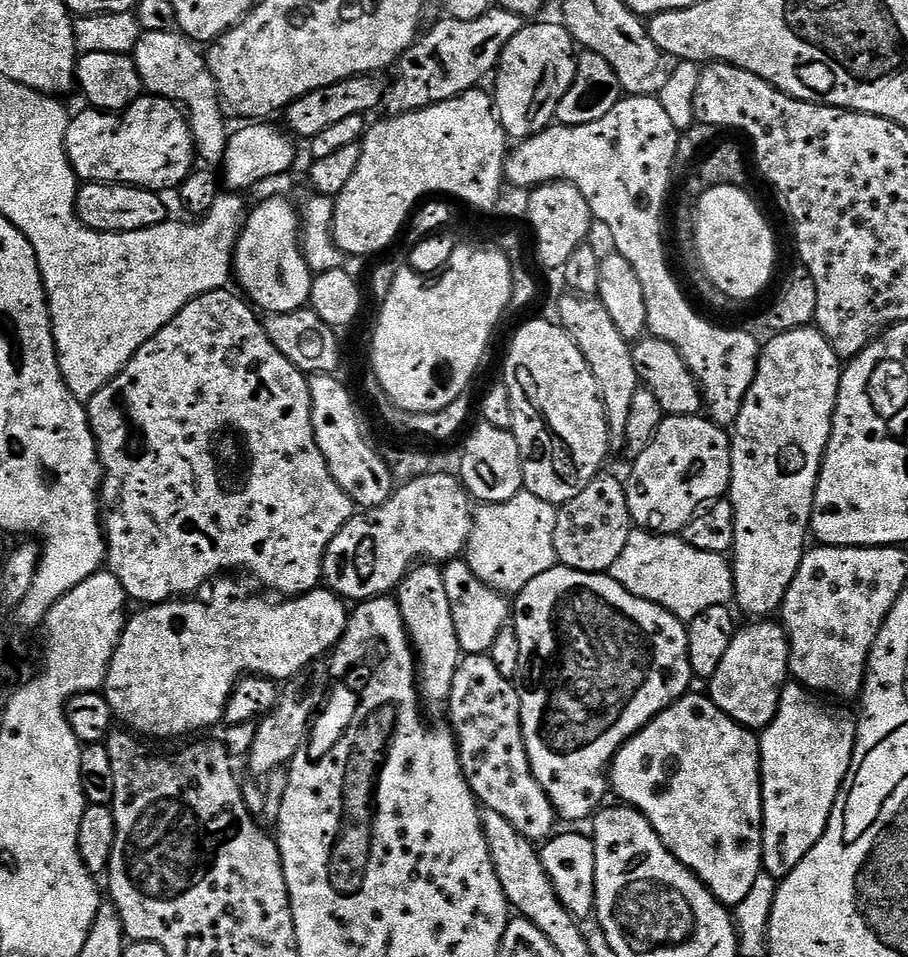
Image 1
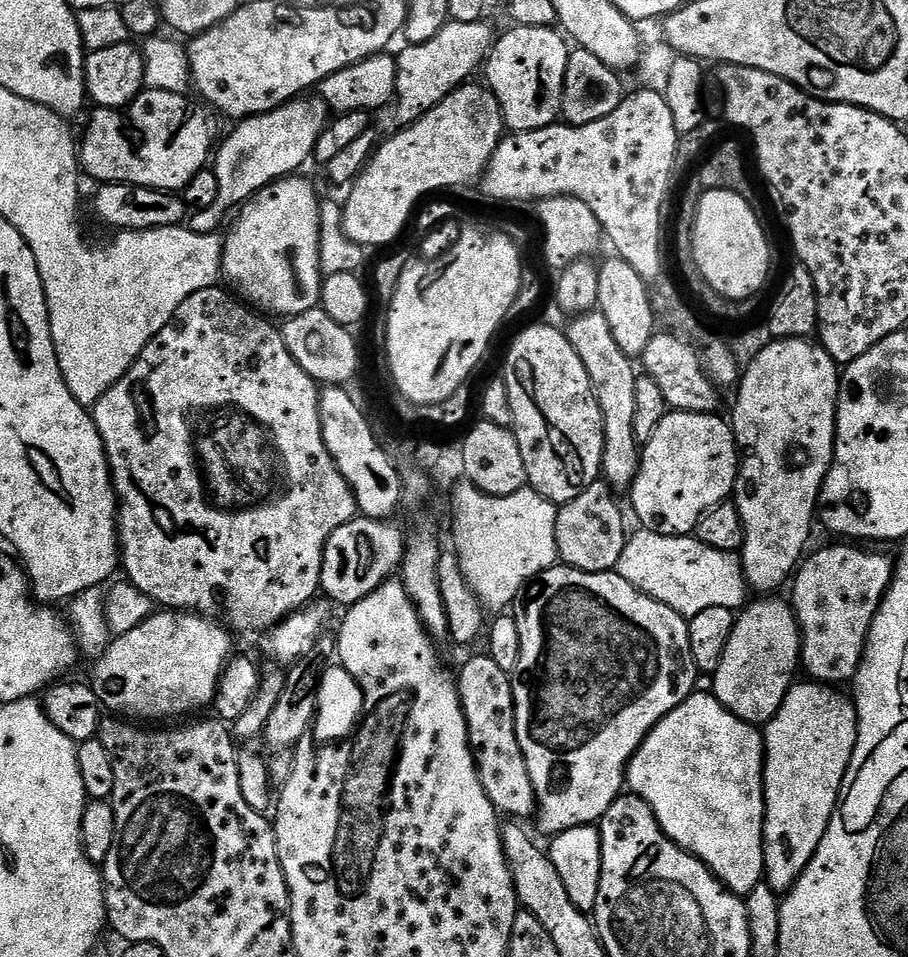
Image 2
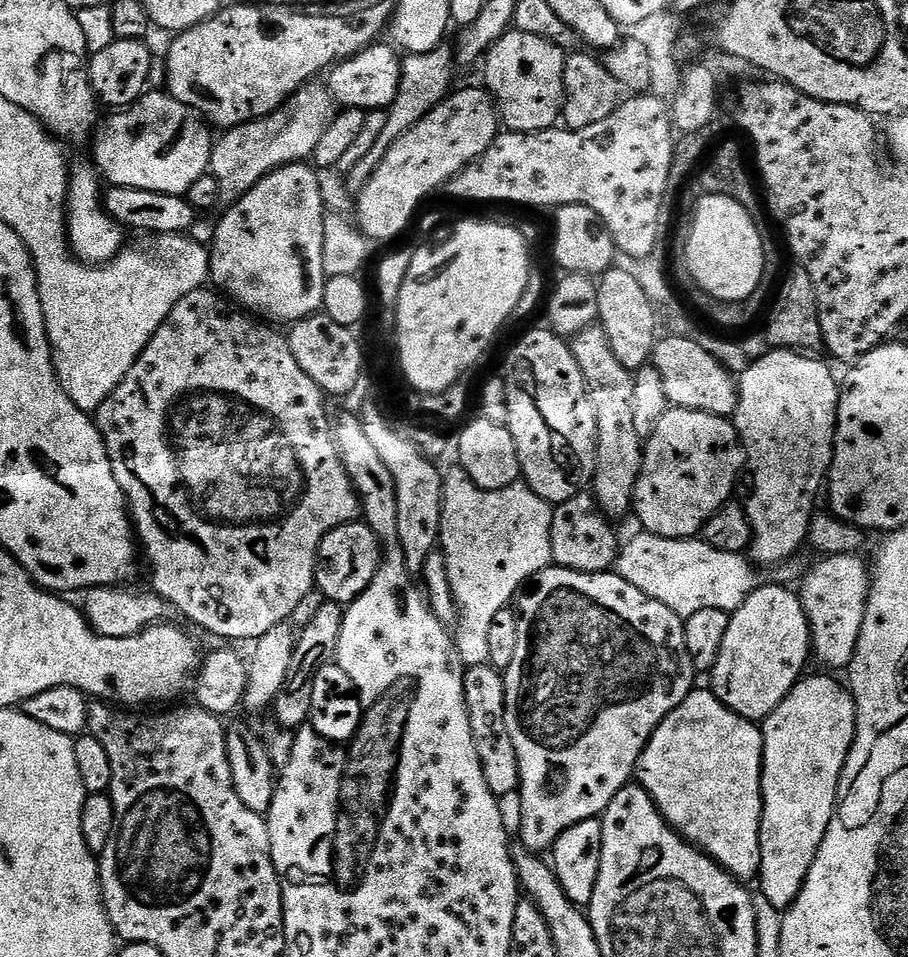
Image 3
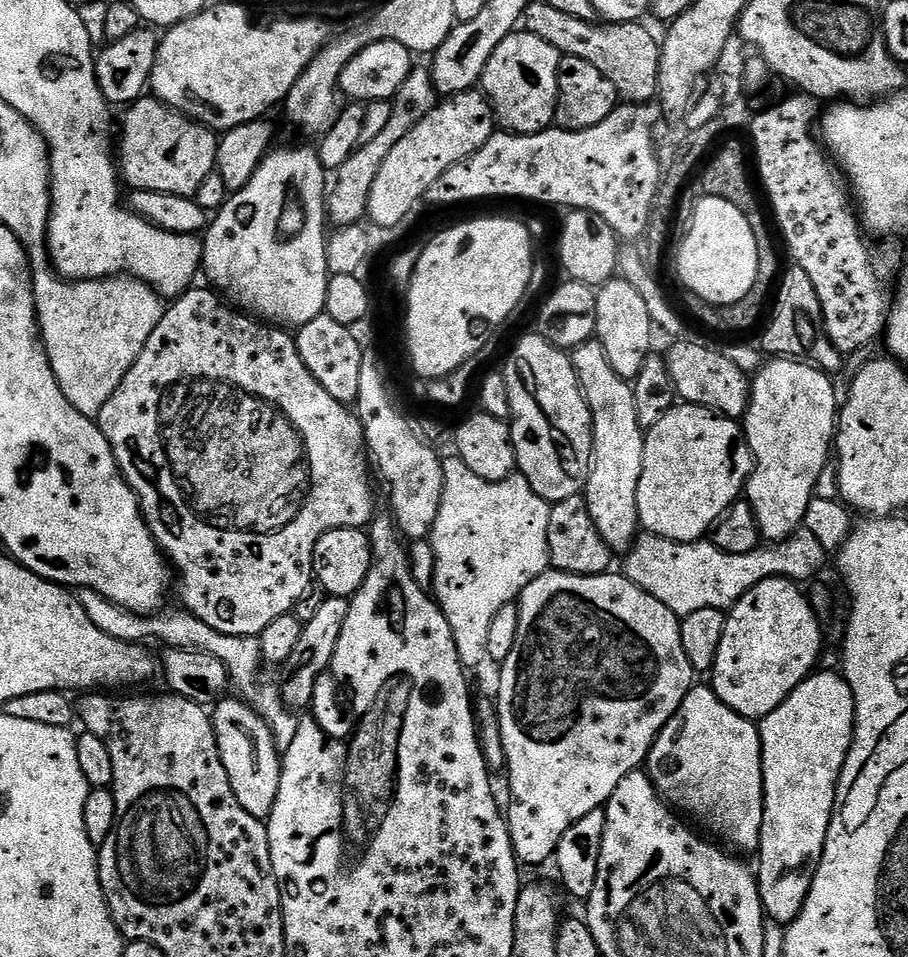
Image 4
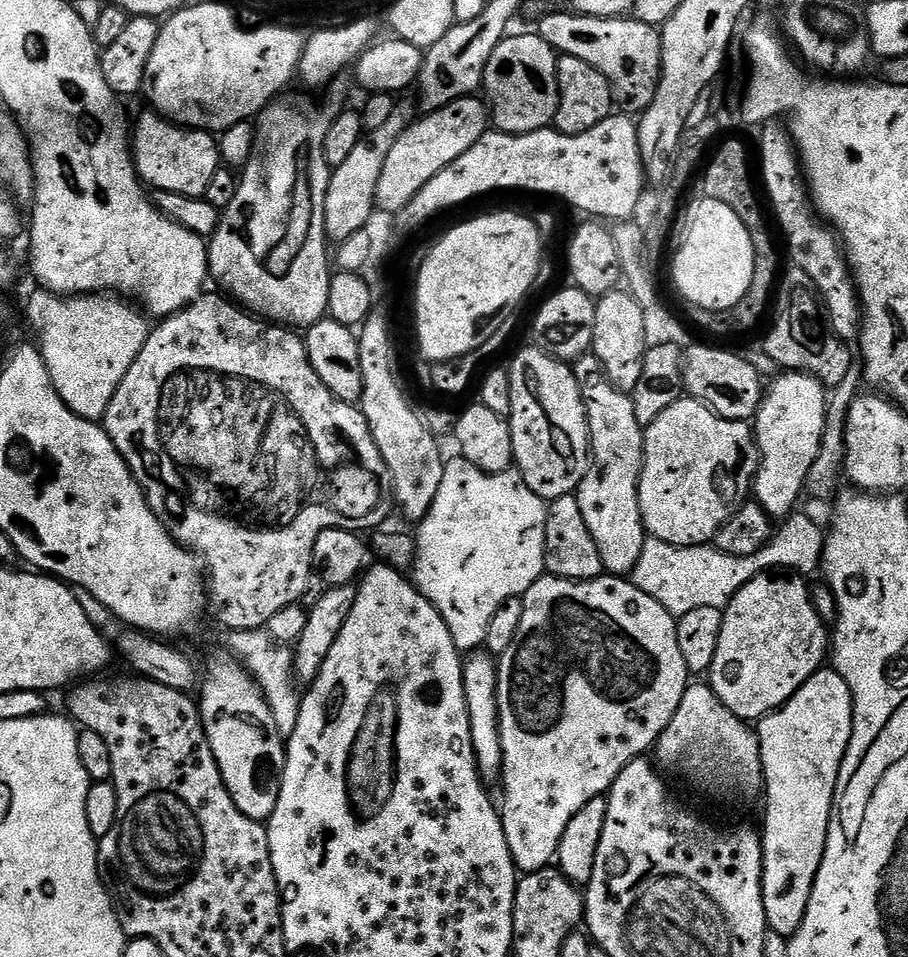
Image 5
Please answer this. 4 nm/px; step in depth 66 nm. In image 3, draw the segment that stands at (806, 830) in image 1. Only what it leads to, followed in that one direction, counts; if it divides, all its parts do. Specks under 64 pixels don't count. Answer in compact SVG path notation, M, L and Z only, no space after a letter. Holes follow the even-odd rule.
M820 674L824 676L805 675L790 690L790 694L786 694L778 707L767 718L762 721L762 731L764 734L764 770L760 773L760 781L762 782L762 794L764 795L764 813L762 814L762 826L760 827L760 845L762 846L762 862L760 863L760 875L758 877L759 895L766 898L766 902L770 902L770 906L786 910L798 898L798 894L802 890L802 886L806 882L806 874L810 870L810 866L814 862L814 858L818 854L818 850L822 846L822 838L826 834L826 830L832 821L832 815L836 813L836 792L840 788L840 775L844 769L846 758L852 749L852 743L856 737L856 703L852 697L851 691L843 683L840 684L836 680L831 680L831 675Z

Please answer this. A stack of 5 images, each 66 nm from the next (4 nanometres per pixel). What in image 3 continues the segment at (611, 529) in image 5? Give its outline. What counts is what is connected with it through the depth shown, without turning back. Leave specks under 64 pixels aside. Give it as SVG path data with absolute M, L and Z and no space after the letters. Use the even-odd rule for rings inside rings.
M594 323L571 337L570 347L578 370L582 370L588 401L594 410L596 423L596 475L591 487L601 510L609 518L629 515L636 495L636 483L640 477L640 463L644 461L642 438L634 430L634 382L633 369L622 366L610 350L606 330Z

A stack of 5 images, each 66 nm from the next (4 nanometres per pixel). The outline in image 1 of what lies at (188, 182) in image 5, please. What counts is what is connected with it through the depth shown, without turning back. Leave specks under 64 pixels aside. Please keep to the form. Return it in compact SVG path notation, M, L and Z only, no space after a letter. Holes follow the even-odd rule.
M141 94L129 108L122 112L101 112L99 108L91 106L85 107L85 112L80 112L71 117L68 121L66 130L66 146L64 149L68 152L68 161L73 170L76 171L76 179L80 182L91 182L93 184L133 184L135 188L150 188L153 190L165 190L164 188L179 189L180 183L186 179L194 170L192 160L197 159L196 144L192 140L192 128L188 124L188 117L183 108L175 100L167 100L164 96L155 94Z

